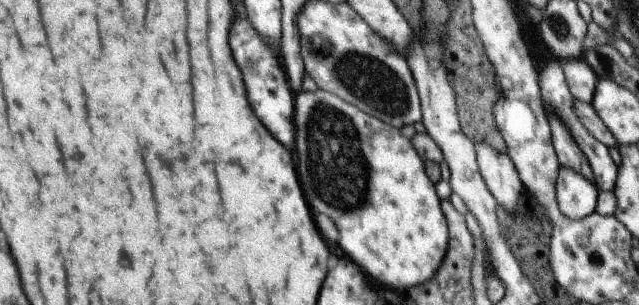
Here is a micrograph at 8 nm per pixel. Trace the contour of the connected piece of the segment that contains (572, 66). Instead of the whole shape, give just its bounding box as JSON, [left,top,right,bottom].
[559,56,598,104]

